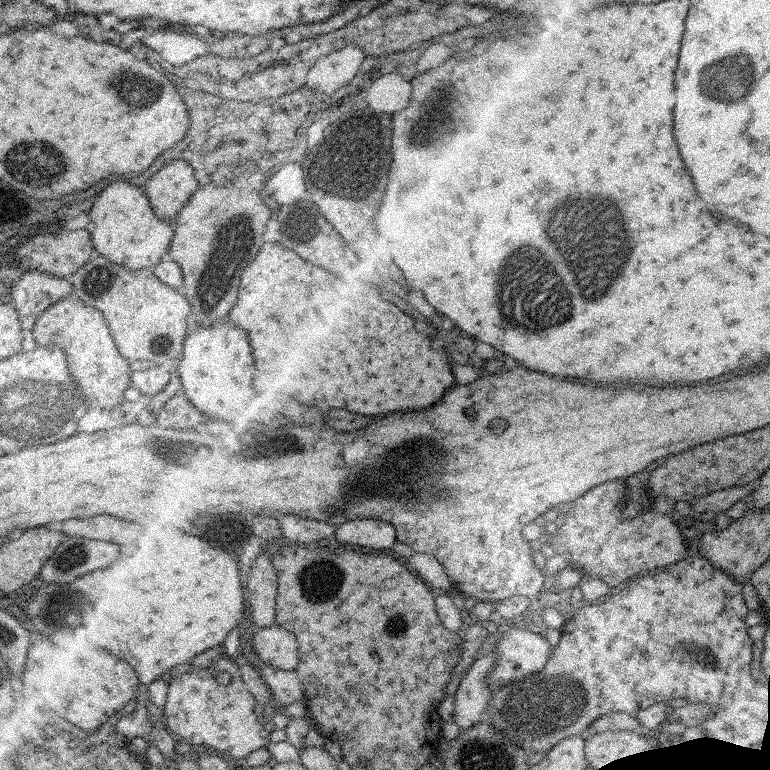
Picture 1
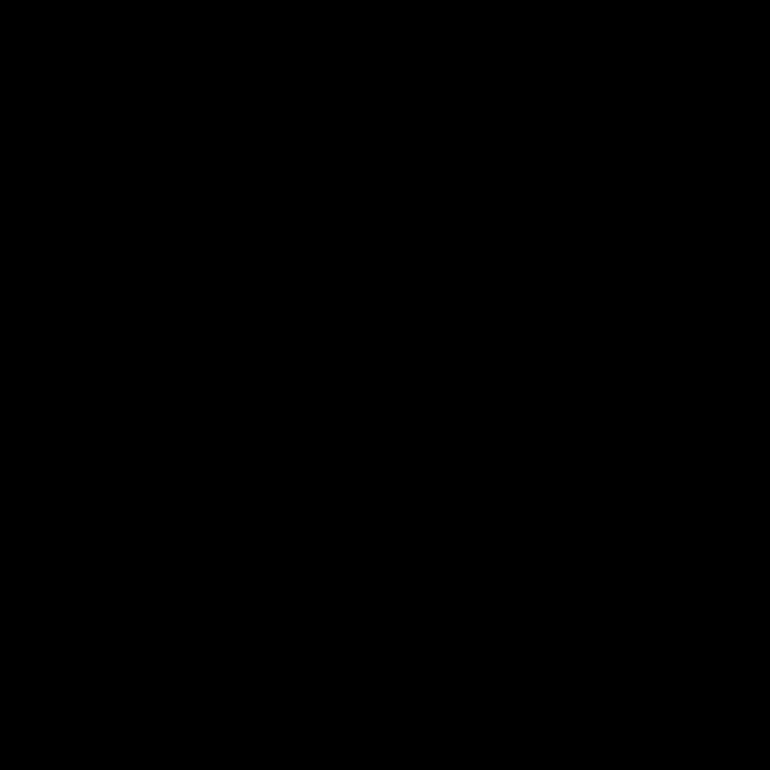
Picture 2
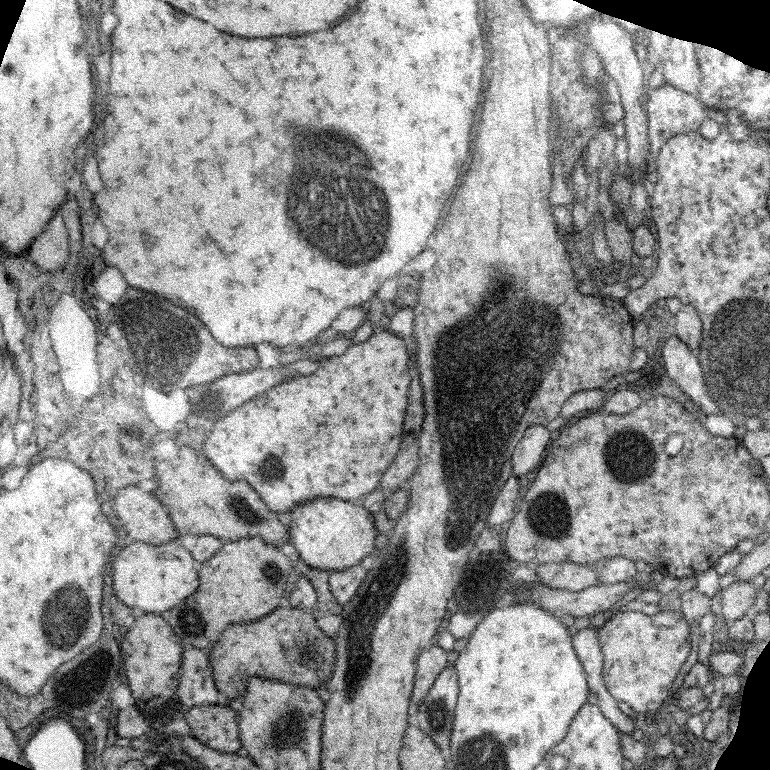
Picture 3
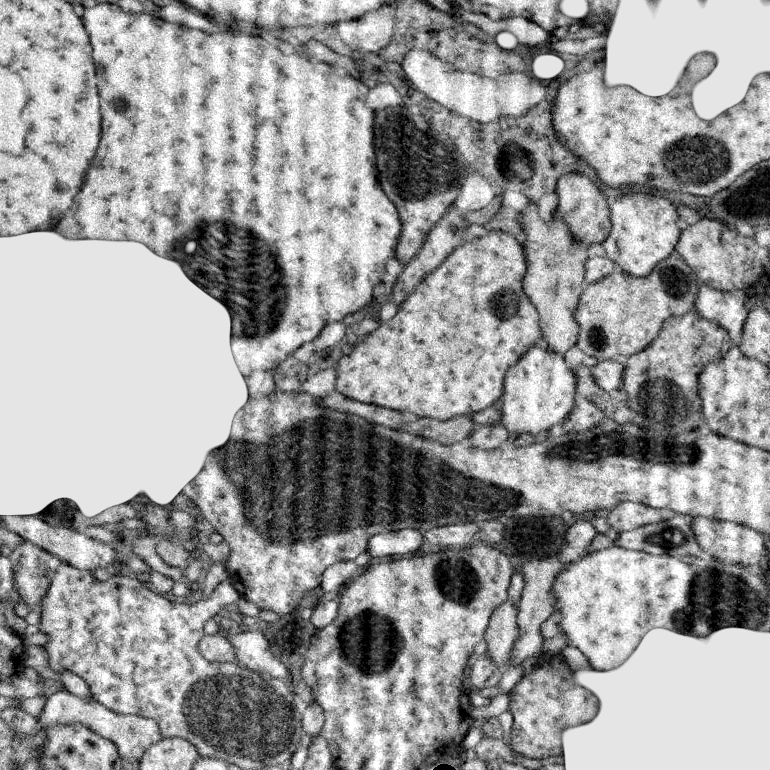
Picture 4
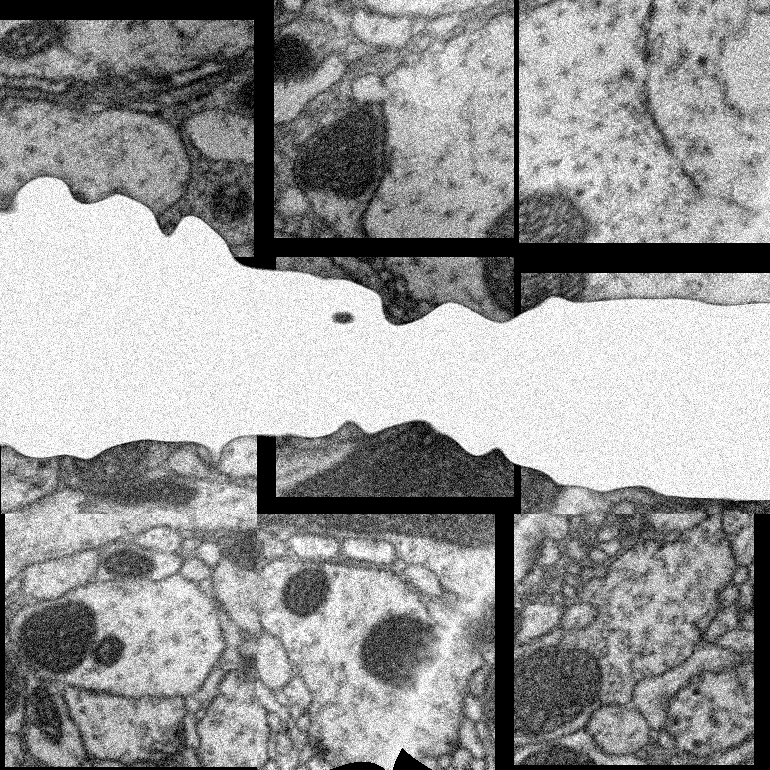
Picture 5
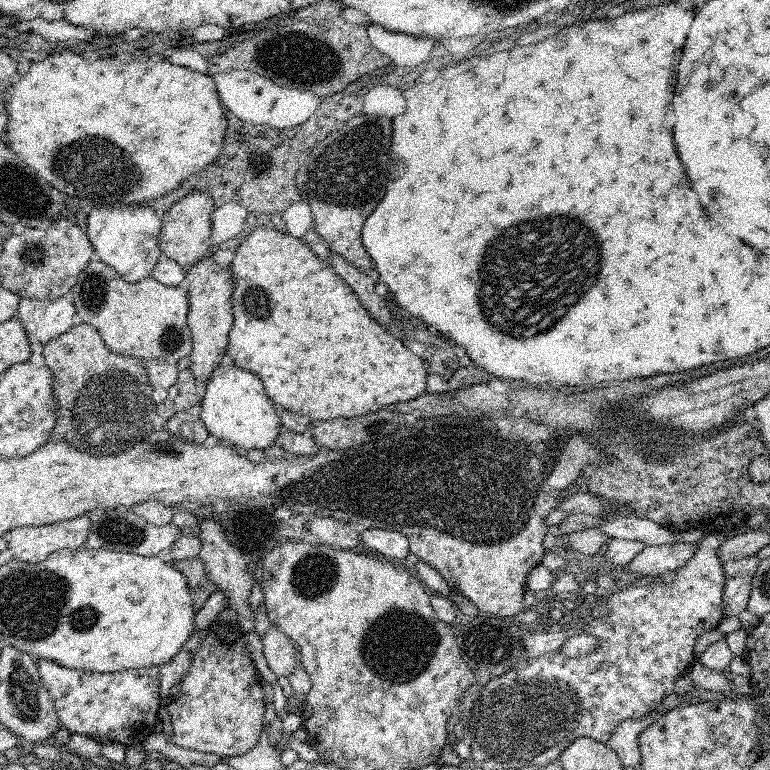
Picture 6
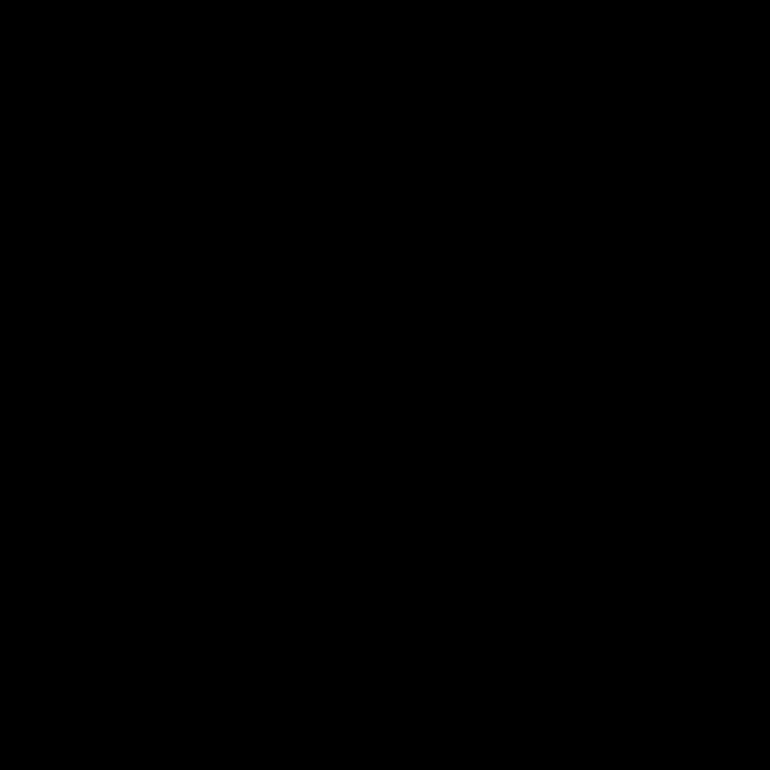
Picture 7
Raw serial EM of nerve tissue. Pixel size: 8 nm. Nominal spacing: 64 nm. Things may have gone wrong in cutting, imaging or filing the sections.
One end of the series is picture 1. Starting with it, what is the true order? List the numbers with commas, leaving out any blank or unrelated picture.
1, 3, 4, 5, 6

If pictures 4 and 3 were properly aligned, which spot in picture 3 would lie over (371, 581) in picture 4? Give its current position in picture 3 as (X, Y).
(575, 436)

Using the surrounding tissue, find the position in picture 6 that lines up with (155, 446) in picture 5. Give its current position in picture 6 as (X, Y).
(157, 402)

